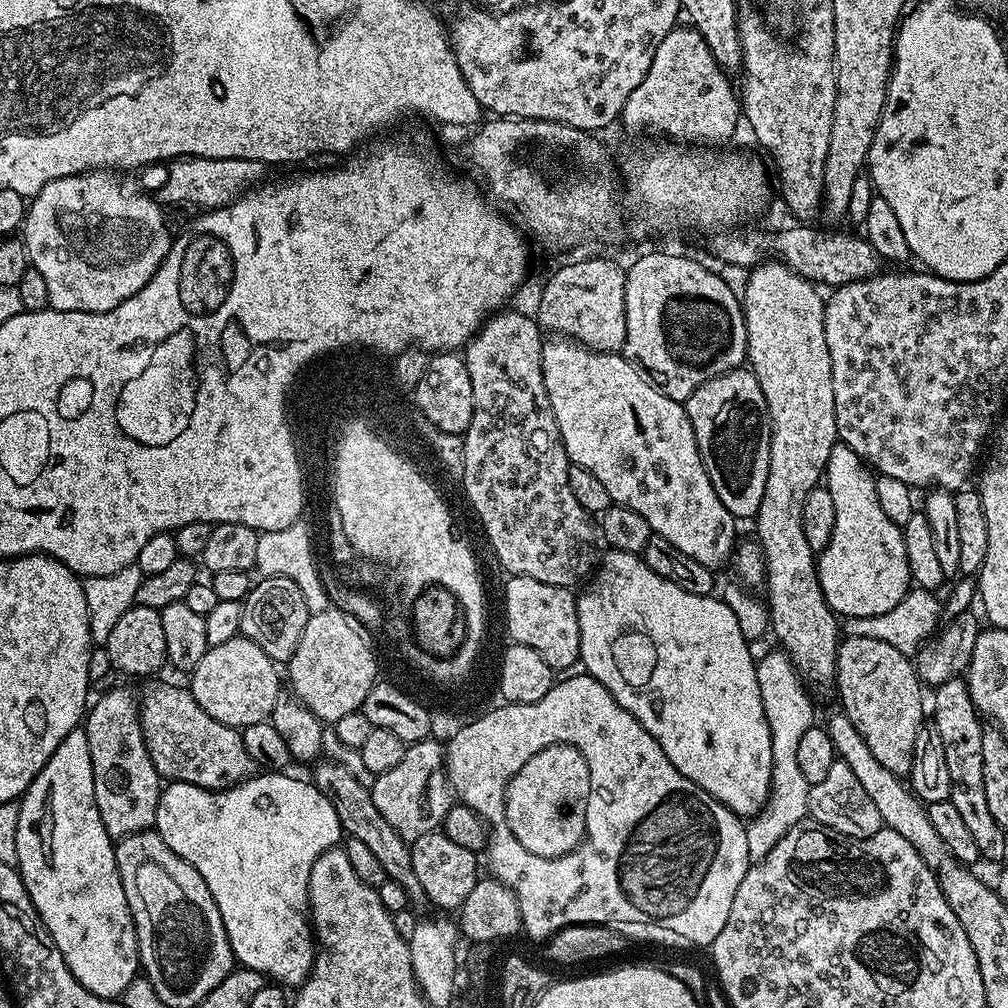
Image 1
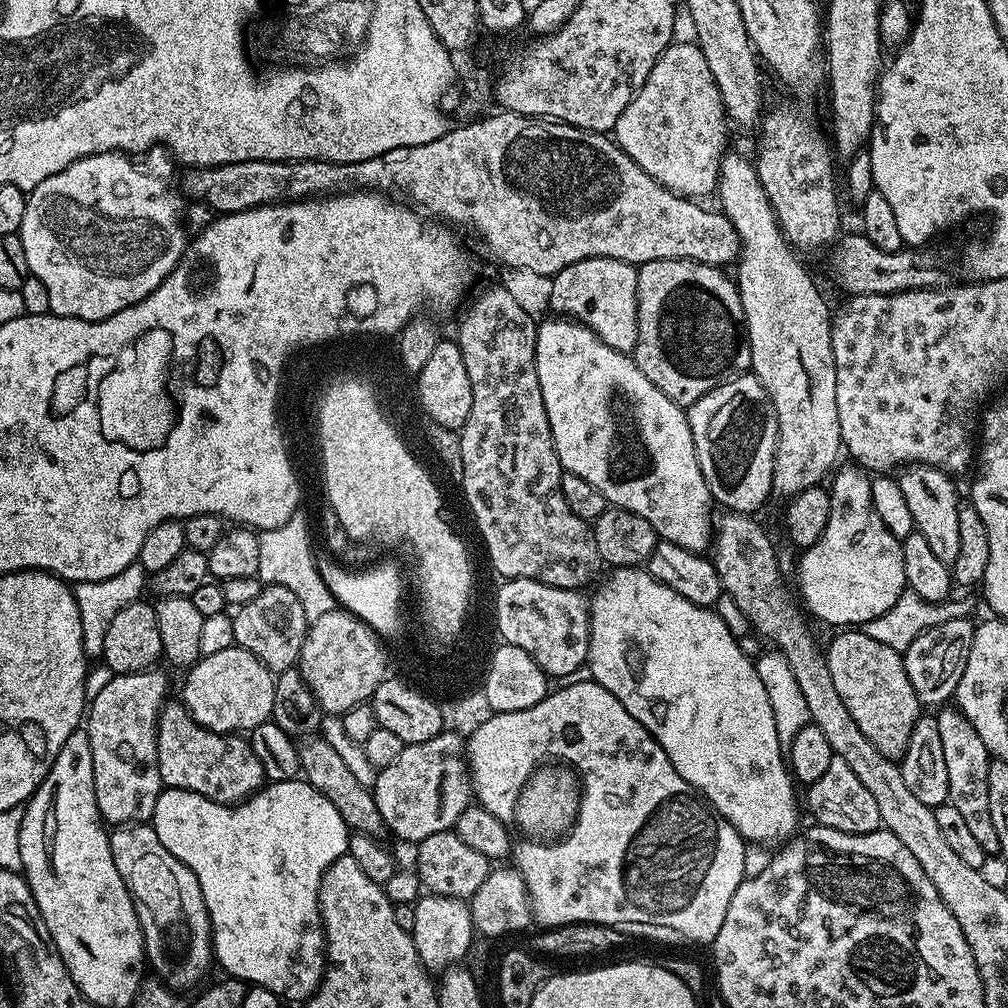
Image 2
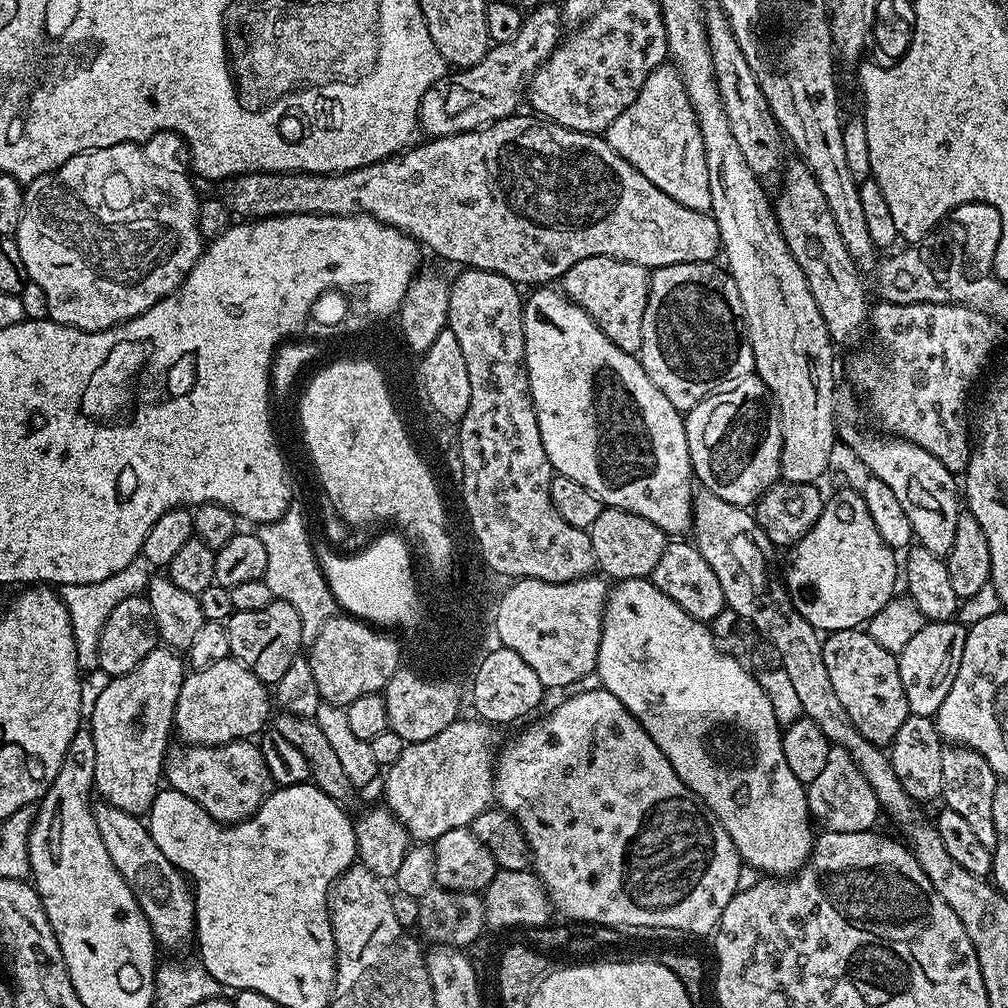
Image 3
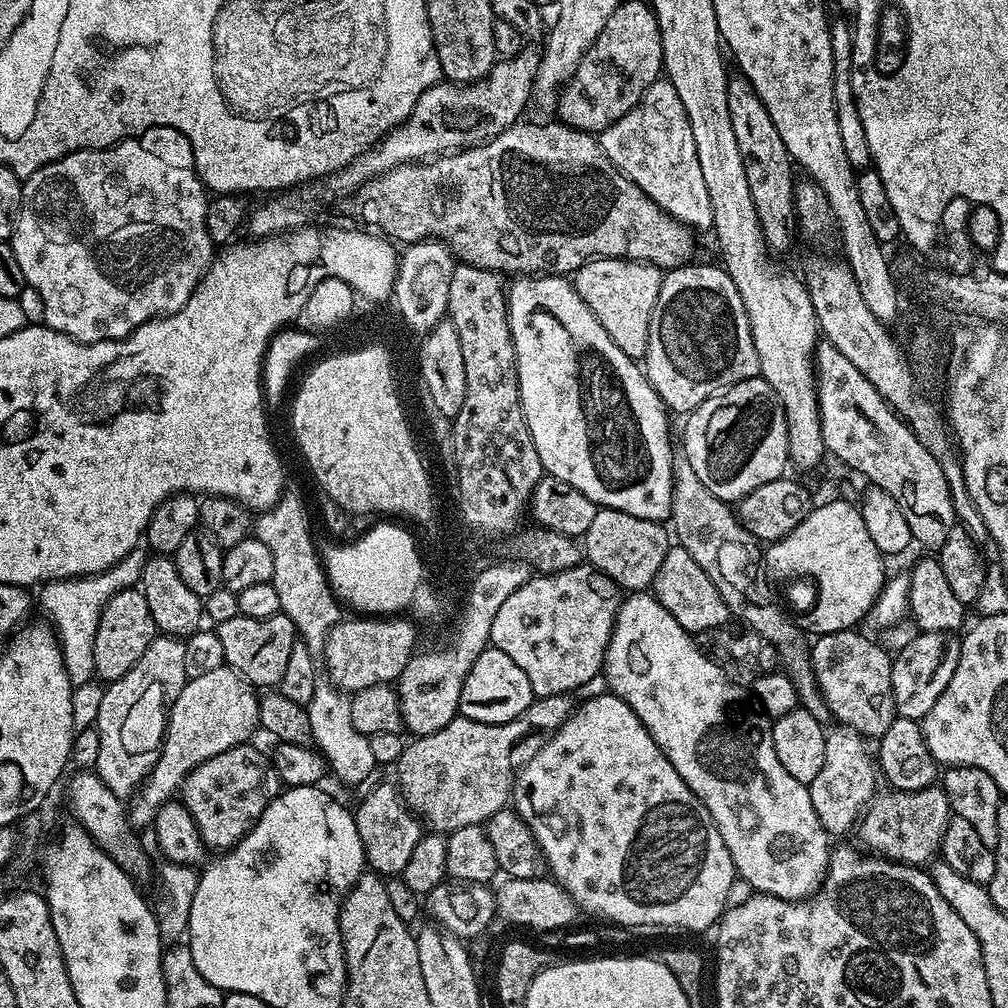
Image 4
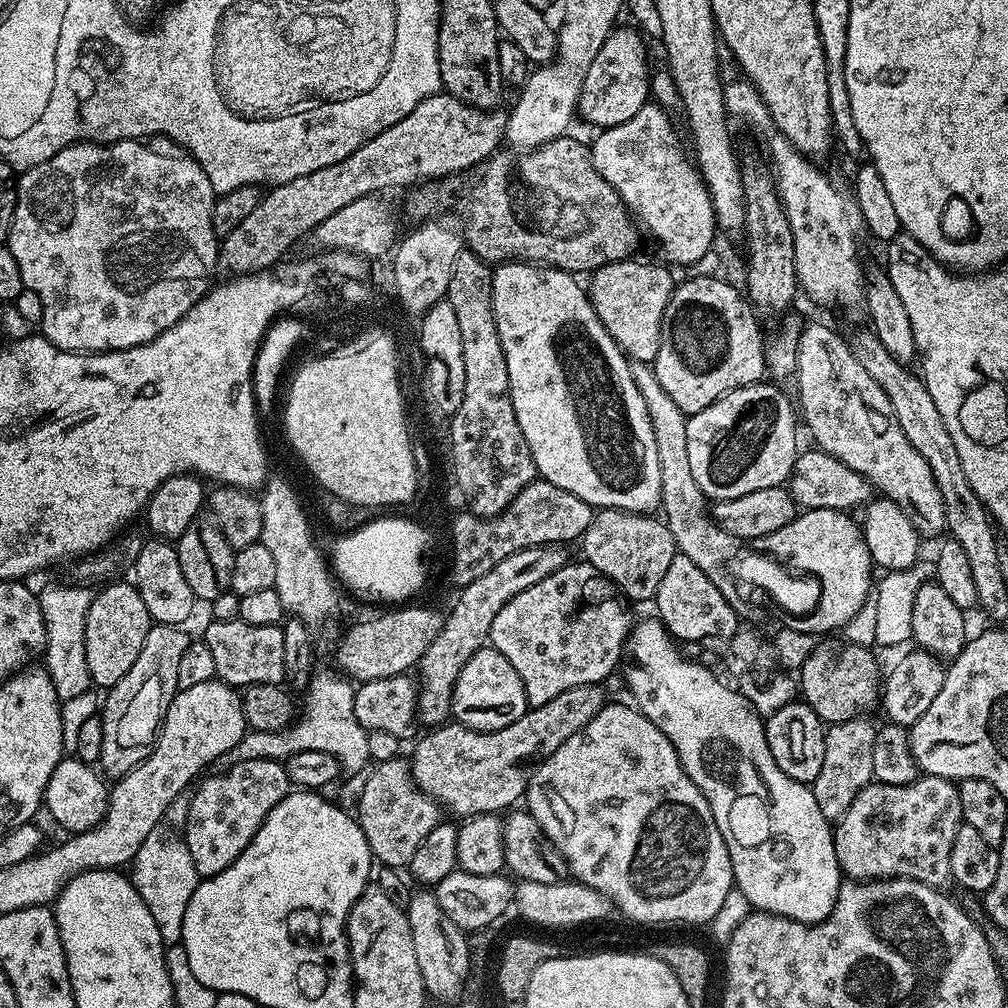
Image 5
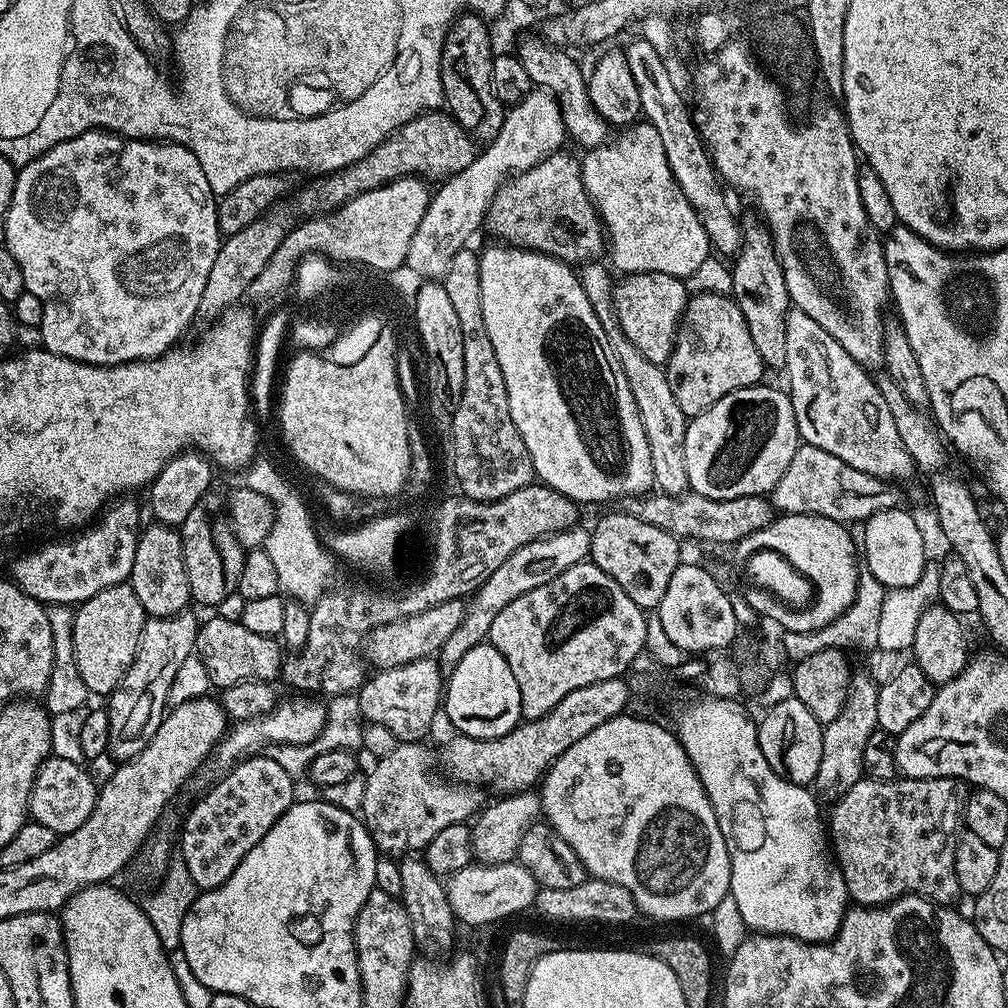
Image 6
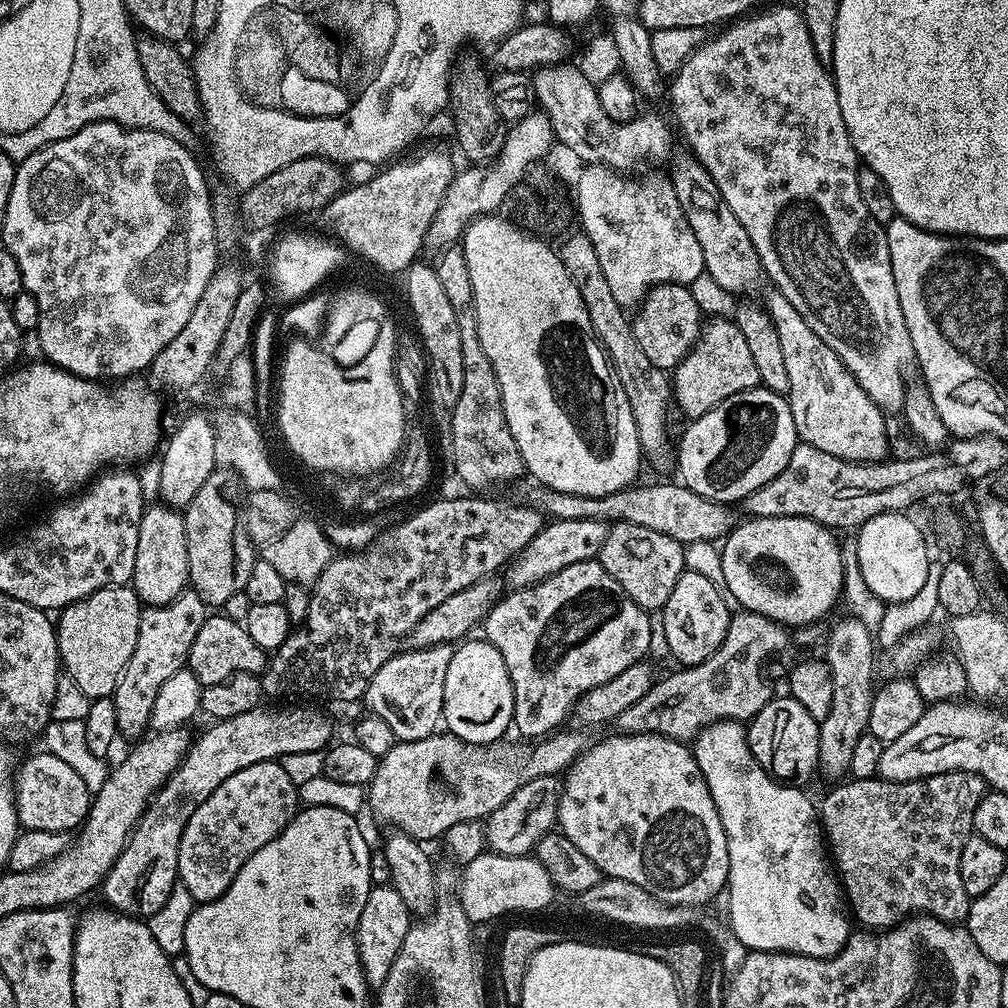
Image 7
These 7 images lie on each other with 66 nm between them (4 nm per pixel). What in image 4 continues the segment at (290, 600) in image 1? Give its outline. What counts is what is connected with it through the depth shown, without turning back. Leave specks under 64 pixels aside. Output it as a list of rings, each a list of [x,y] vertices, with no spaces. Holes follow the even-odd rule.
[[[279,612],[270,618],[246,618],[235,616],[226,622],[215,625],[215,634],[222,642],[224,663],[244,677],[249,684],[260,690],[268,690],[279,685],[286,671],[286,661],[290,659],[290,650],[297,643],[297,630],[291,618]]]

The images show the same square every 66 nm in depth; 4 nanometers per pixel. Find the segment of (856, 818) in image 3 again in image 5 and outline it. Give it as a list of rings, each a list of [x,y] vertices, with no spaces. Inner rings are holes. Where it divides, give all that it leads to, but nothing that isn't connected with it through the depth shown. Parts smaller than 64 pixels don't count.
[[[856,716],[841,724],[831,725],[825,731],[826,754],[822,758],[822,770],[818,770],[818,778],[810,787],[818,802],[818,810],[822,810],[829,822],[835,822],[842,814],[846,814],[850,802],[858,798],[867,784],[873,783],[873,751],[877,729],[877,725],[872,725],[868,718]]]

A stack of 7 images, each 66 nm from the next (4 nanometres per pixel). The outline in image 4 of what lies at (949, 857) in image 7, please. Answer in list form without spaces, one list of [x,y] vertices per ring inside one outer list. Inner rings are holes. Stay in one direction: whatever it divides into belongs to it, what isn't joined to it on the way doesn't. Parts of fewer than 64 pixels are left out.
[[[933,786],[913,792],[885,791],[873,796],[858,821],[859,847],[897,864],[931,865],[940,856],[942,834],[946,834],[948,821],[954,815],[943,787]]]

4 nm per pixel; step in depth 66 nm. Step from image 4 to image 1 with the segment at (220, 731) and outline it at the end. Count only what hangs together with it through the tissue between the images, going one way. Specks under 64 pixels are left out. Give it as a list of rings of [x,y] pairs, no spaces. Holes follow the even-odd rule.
[[[236,635],[228,642],[209,647],[202,662],[190,674],[190,691],[210,718],[243,730],[271,717],[274,702],[278,702],[282,691],[282,672],[276,668],[279,668],[277,661],[270,659],[262,646],[254,646],[245,636]]]

